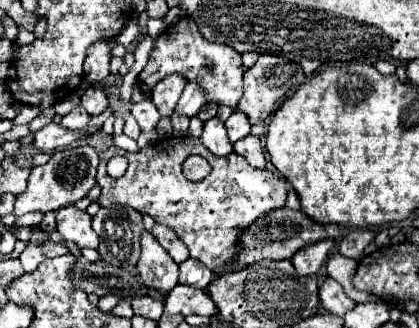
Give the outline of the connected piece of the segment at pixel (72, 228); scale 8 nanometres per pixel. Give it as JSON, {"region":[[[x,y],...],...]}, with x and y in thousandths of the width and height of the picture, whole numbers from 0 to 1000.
{"region":[[[177,628],[143,634],[134,646],[134,677],[138,677],[138,713],[148,720],[148,732],[177,738],[191,762],[234,756],[229,707],[220,701],[215,659],[200,640],[186,640]]]}

